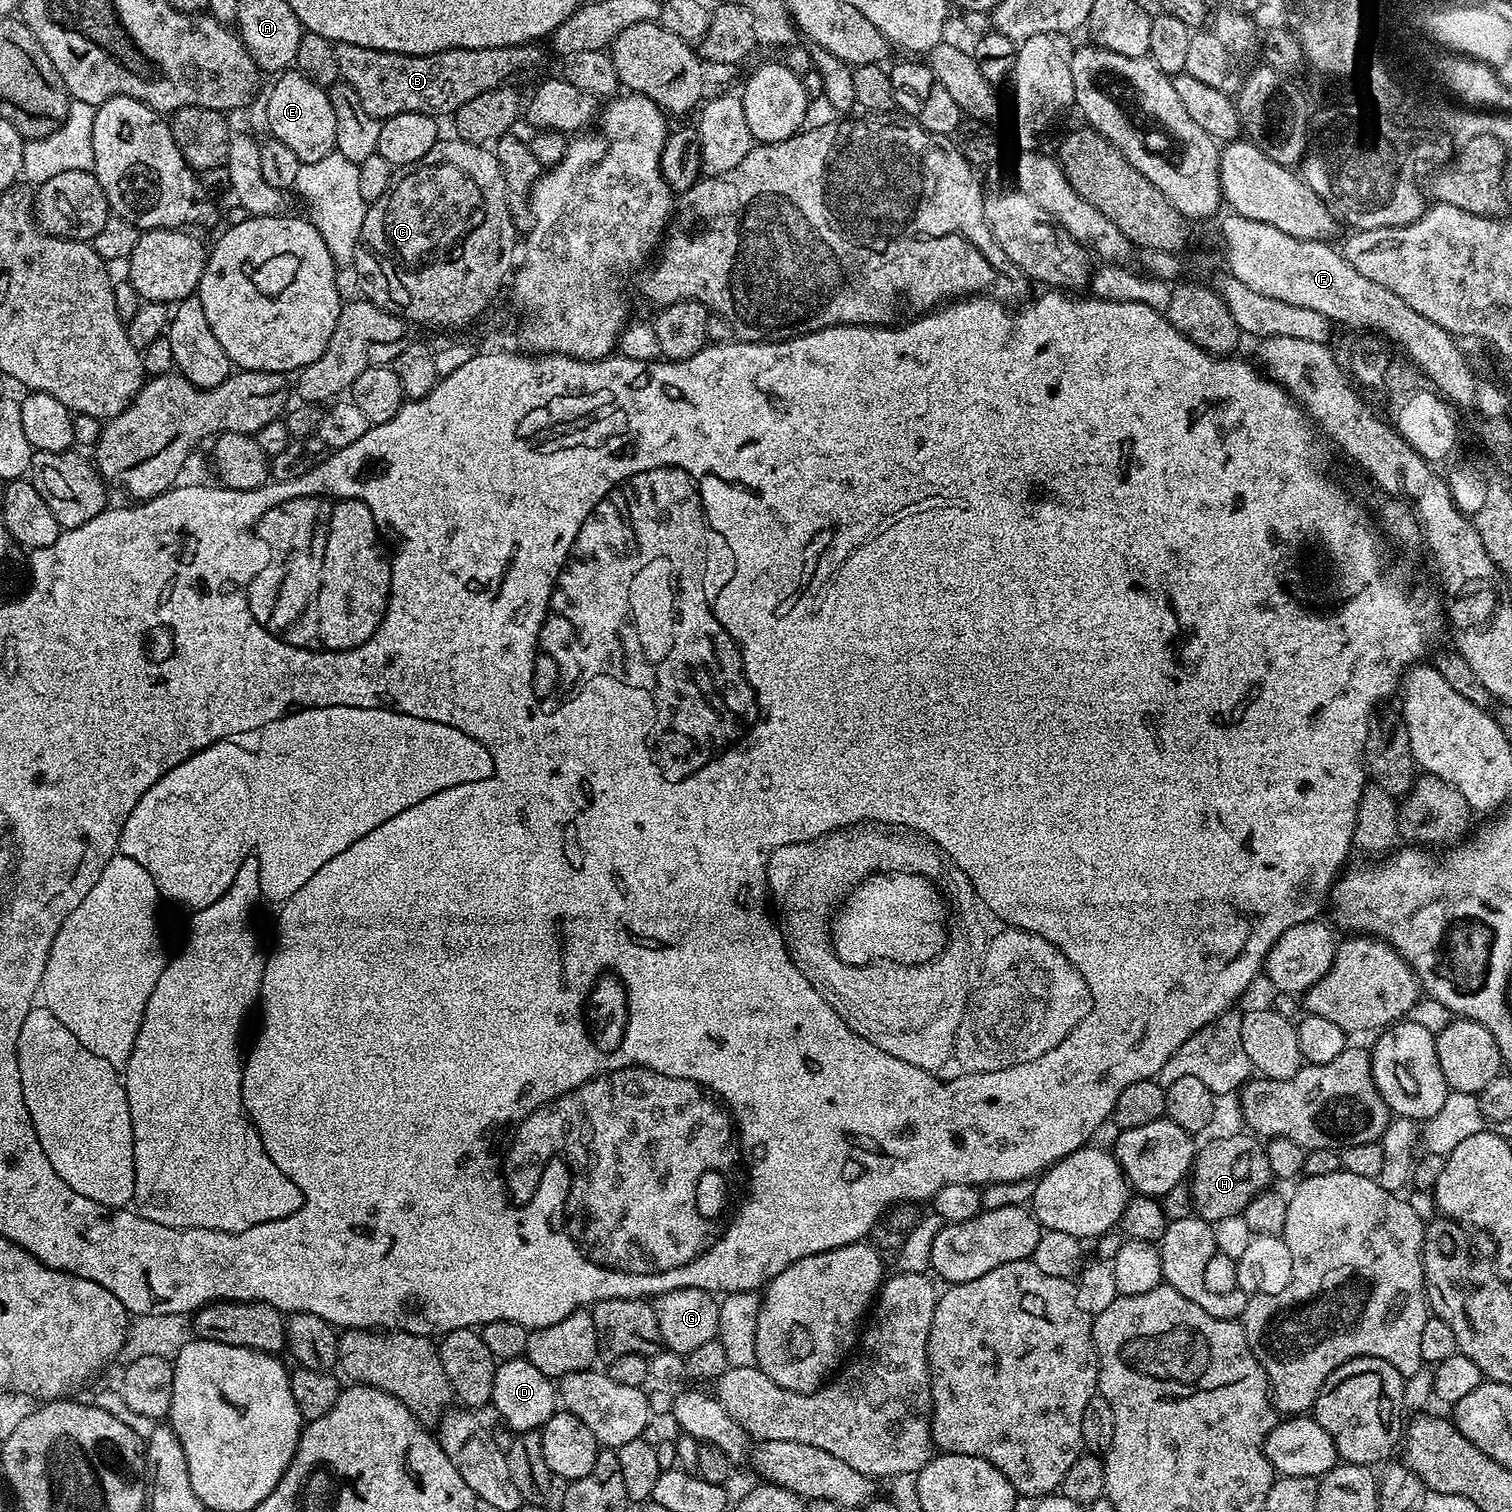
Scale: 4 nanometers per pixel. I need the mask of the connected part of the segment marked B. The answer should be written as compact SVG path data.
M537 43L515 44L514 46L494 46L493 48L447 48L425 56L411 56L401 52L383 52L357 44L336 44L336 57L340 80L354 86L354 94L362 98L362 107L366 114L383 122L394 114L426 114L437 118L443 112L455 114L459 108L466 106L470 98L486 94L490 90L507 85L508 79L523 68L534 68L544 60L544 52Z

